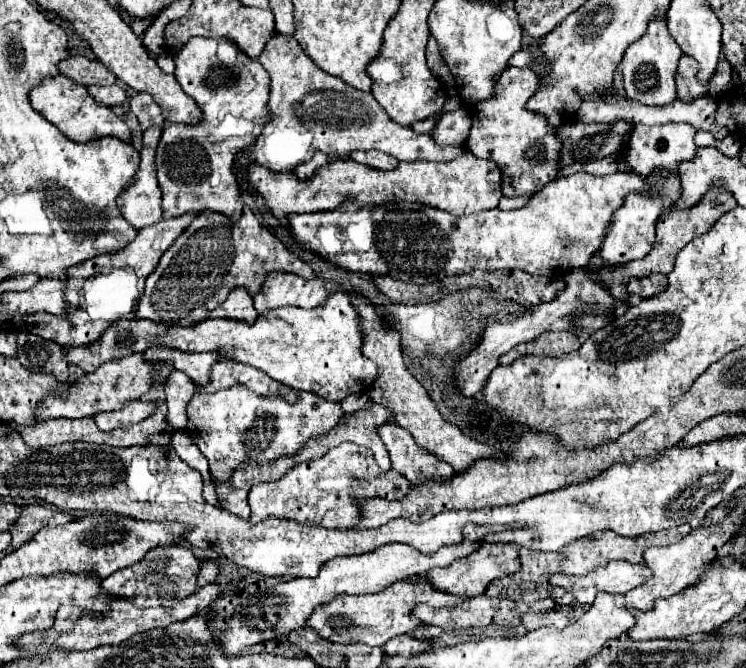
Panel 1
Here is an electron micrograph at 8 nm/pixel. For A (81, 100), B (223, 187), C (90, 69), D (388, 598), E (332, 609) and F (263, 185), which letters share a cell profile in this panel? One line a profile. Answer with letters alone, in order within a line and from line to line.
A
B
C
D E
F

